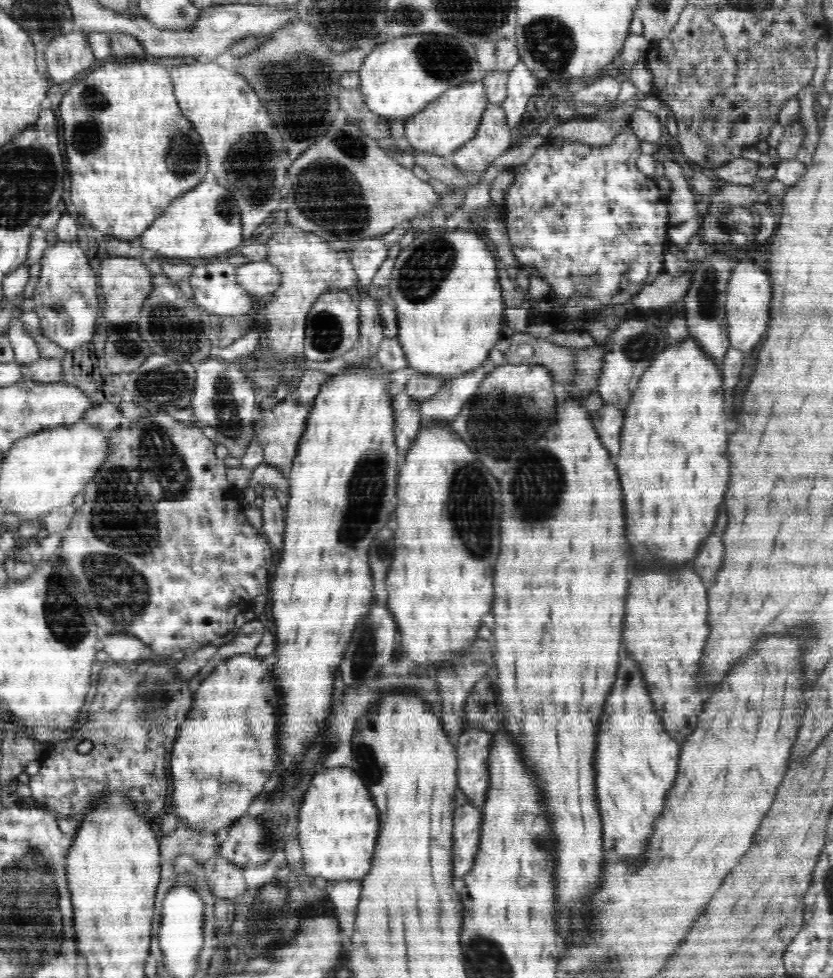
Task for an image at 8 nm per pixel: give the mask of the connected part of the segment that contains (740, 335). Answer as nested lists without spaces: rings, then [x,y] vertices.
[[[750,260],[734,266],[726,298],[727,335],[732,348],[740,352],[750,352],[758,346],[758,342],[766,334],[770,302],[772,302],[772,282],[768,274]]]

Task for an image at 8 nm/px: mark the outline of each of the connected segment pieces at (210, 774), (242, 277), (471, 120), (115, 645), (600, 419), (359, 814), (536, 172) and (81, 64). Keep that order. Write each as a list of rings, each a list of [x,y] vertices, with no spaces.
[[[244,654],[226,655],[223,662],[213,668],[208,678],[202,680],[198,692],[194,693],[192,708],[189,709],[188,718],[180,726],[180,734],[178,734],[178,738],[176,738],[176,742],[173,744],[170,758],[170,764],[172,764],[170,766],[170,774],[174,778],[174,794],[172,794],[174,808],[176,808],[178,816],[184,818],[190,824],[189,830],[194,830],[197,834],[225,834],[234,823],[247,814],[247,810],[254,802],[254,799],[264,790],[264,784],[268,782],[268,772],[272,772],[272,768],[276,768],[276,744],[272,744],[272,728],[276,728],[276,720],[272,720],[272,716],[276,716],[278,713],[272,712],[272,708],[277,708],[279,698],[277,698],[276,692],[272,692],[272,684],[268,684],[268,676],[271,674],[270,668],[273,667],[270,667],[266,659],[262,660],[260,657]]]
[[[267,260],[249,262],[236,269],[238,283],[248,289],[254,298],[273,294],[281,286],[278,268]]]
[[[482,80],[465,81],[464,84],[448,88],[442,96],[428,104],[423,111],[404,120],[406,140],[417,152],[427,152],[434,156],[453,153],[468,140],[474,138],[487,104],[486,87]]]
[[[102,636],[103,650],[108,653],[110,660],[116,662],[136,662],[148,660],[152,650],[147,644],[140,644],[136,636]]]
[[[606,404],[591,415],[597,438],[602,440],[605,451],[612,456],[612,460],[617,460],[617,454],[621,450],[620,442],[624,416],[624,410]]]
[[[348,767],[320,770],[308,786],[298,812],[299,844],[304,872],[324,880],[360,881],[370,872],[380,820],[363,780]]]
[[[626,126],[608,144],[603,145],[587,145],[576,141],[548,138],[547,142],[541,144],[525,164],[517,165],[511,170],[515,180],[514,184],[506,192],[502,206],[505,212],[504,223],[506,224],[506,230],[509,235],[509,245],[512,244],[512,250],[516,254],[516,258],[518,258],[517,262],[524,264],[524,266],[532,266],[534,270],[540,272],[540,276],[546,282],[550,282],[552,294],[554,294],[552,298],[556,298],[556,314],[560,314],[560,318],[562,318],[562,322],[558,324],[558,328],[564,330],[564,333],[578,333],[574,332],[574,330],[580,330],[584,326],[584,322],[588,320],[586,316],[592,310],[600,310],[604,306],[616,306],[616,304],[630,302],[631,298],[635,297],[641,288],[649,285],[650,282],[654,282],[654,278],[660,274],[660,270],[664,266],[662,254],[664,254],[666,234],[670,227],[669,210],[667,209],[666,198],[662,196],[654,178],[648,177],[638,171],[636,161],[640,154],[639,138],[630,126]]]
[[[79,28],[51,40],[43,56],[48,76],[56,84],[64,84],[76,76],[79,80],[97,62],[87,41],[87,31]]]

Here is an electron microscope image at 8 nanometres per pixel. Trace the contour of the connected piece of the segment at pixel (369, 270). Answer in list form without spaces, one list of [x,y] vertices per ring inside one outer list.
[[[364,238],[358,241],[352,263],[358,275],[358,286],[368,286],[373,281],[377,270],[388,258],[388,249],[384,238]]]

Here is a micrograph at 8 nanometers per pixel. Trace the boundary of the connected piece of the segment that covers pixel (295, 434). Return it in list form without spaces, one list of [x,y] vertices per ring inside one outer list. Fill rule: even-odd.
[[[292,398],[280,402],[272,410],[260,410],[255,412],[255,418],[260,419],[260,446],[264,452],[264,462],[272,466],[275,470],[283,472],[288,476],[292,468],[293,460],[299,451],[299,444],[303,438],[303,432],[306,430],[307,420],[310,416],[311,408],[314,407],[314,400],[294,402]]]

